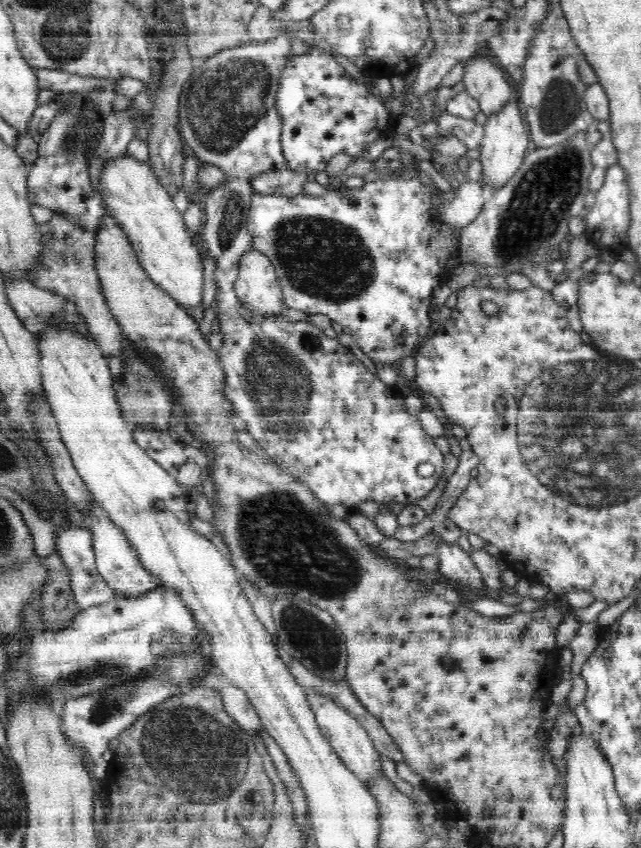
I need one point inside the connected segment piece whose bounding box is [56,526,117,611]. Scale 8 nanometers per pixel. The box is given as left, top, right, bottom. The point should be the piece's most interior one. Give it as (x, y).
(75, 544)

